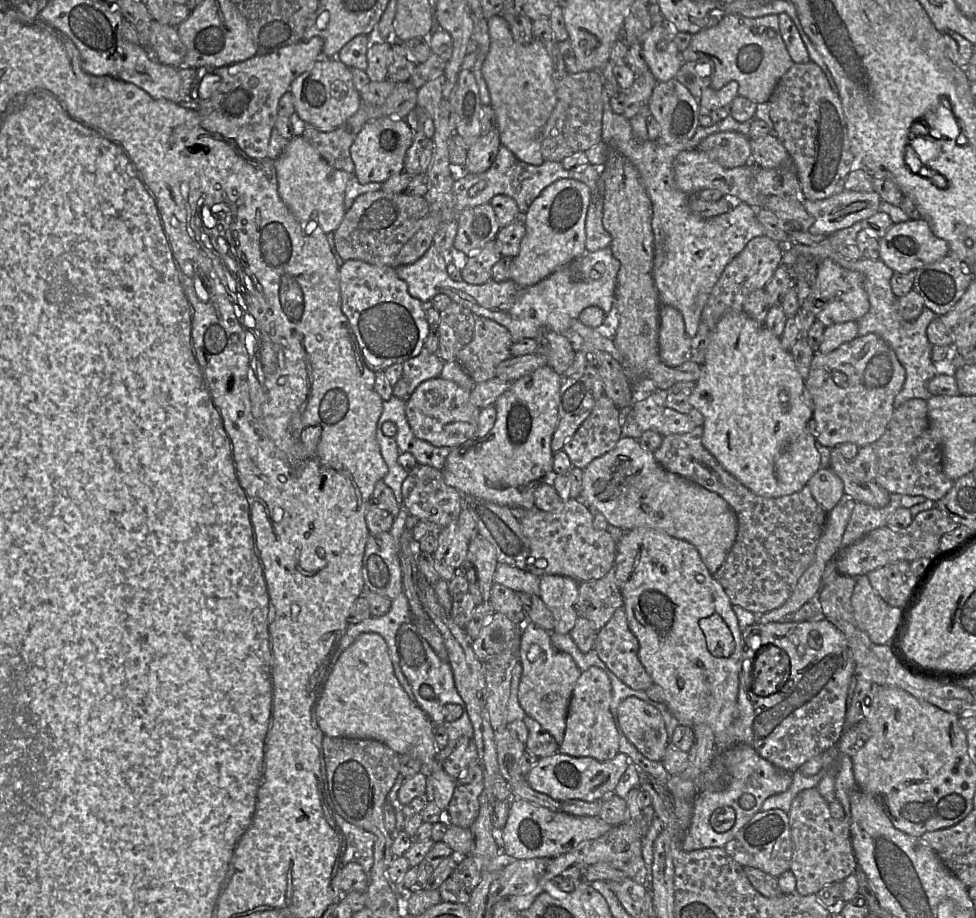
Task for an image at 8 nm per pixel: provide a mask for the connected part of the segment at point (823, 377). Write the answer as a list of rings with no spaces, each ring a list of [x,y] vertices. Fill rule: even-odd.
[[[874,333],[857,336],[827,354],[816,352],[805,380],[813,405],[809,428],[815,440],[830,449],[843,443],[874,444],[893,416],[893,403],[905,378],[906,371],[893,349]]]

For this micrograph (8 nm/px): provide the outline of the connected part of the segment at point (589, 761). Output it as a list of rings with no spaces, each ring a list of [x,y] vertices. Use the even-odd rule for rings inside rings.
[[[558,752],[539,758],[536,765],[527,774],[526,780],[537,792],[546,794],[560,802],[569,799],[592,802],[614,793],[622,774],[631,763],[631,758],[621,752],[606,761],[589,756],[574,757]]]

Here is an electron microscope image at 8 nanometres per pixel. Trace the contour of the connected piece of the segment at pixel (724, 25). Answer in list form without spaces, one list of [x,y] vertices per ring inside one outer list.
[[[727,14],[716,25],[691,35],[688,47],[681,52],[683,62],[708,58],[713,63],[710,87],[719,90],[730,81],[738,83],[738,95],[757,104],[769,101],[779,80],[792,67],[792,61],[779,29],[779,16],[766,15],[760,18],[748,18],[740,14]]]

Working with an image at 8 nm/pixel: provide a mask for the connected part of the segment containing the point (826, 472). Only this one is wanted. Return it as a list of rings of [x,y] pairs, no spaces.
[[[820,468],[807,483],[817,503],[828,513],[845,495],[842,480],[828,468]]]

